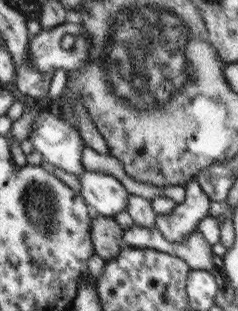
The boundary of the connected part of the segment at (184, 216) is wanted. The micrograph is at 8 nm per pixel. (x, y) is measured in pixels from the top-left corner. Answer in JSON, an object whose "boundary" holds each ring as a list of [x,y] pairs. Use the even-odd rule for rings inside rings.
{"boundary":[[[197,178],[185,184],[185,200],[168,214],[157,214],[155,227],[170,242],[184,242],[205,216],[209,216],[209,196],[202,190]]]}

